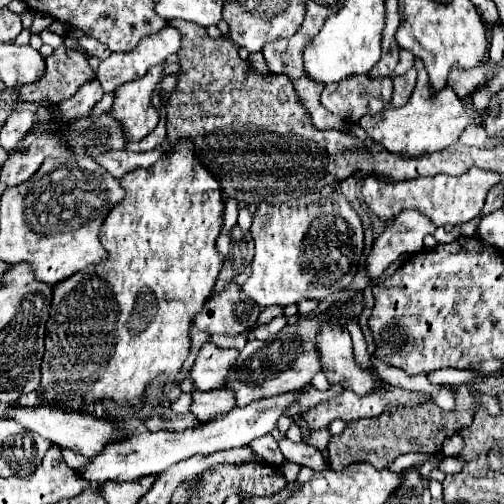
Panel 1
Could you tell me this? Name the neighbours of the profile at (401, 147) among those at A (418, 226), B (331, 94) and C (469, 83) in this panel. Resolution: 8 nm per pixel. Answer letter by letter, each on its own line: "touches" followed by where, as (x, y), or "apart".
A: apart
B: touches (371, 114)
C: touches (454, 92)

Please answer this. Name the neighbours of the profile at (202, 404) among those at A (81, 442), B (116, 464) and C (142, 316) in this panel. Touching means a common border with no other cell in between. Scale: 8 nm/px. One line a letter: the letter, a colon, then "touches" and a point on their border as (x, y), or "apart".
A: apart
B: touches (219, 414)
C: apart

